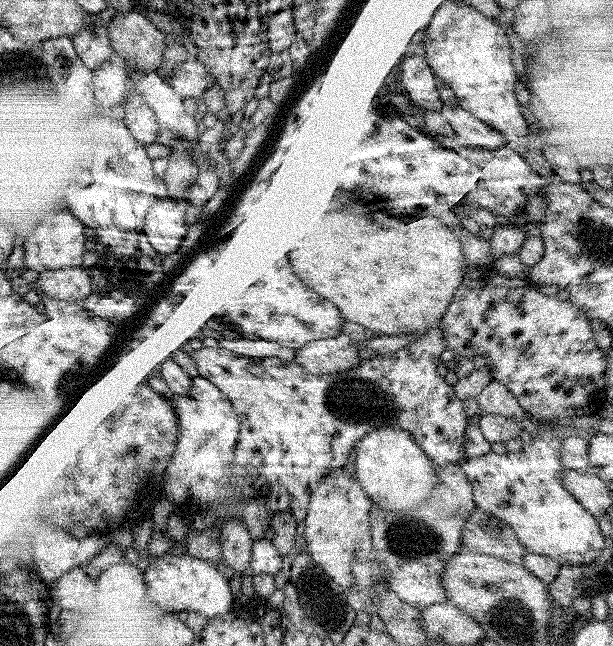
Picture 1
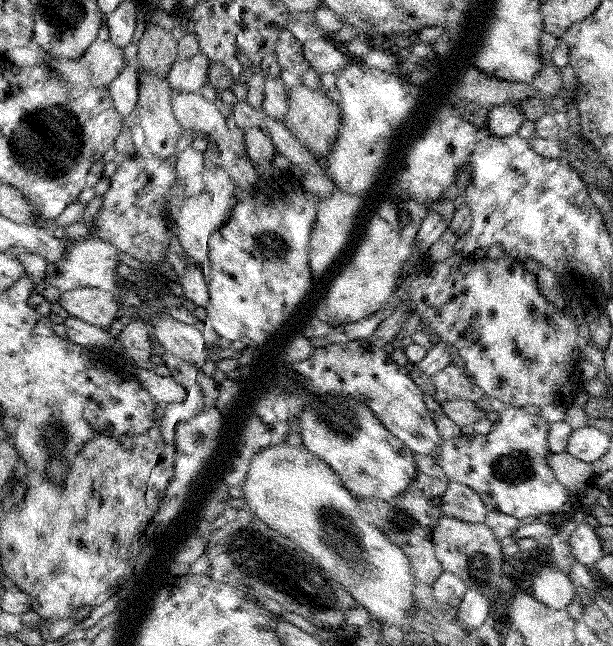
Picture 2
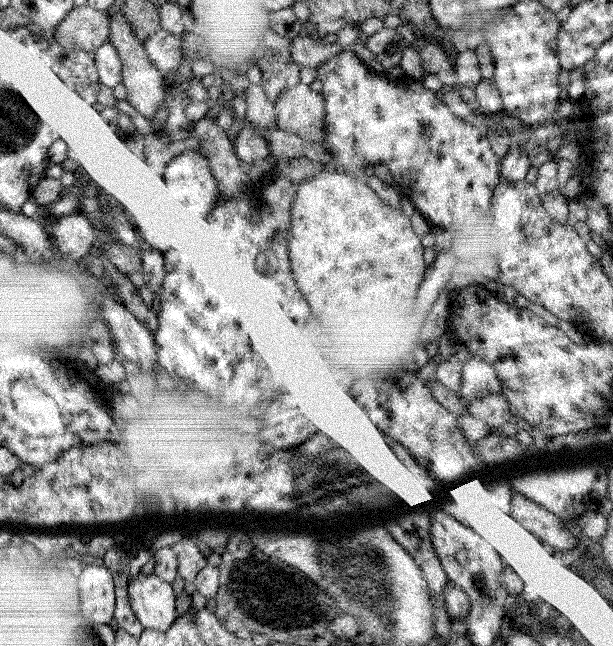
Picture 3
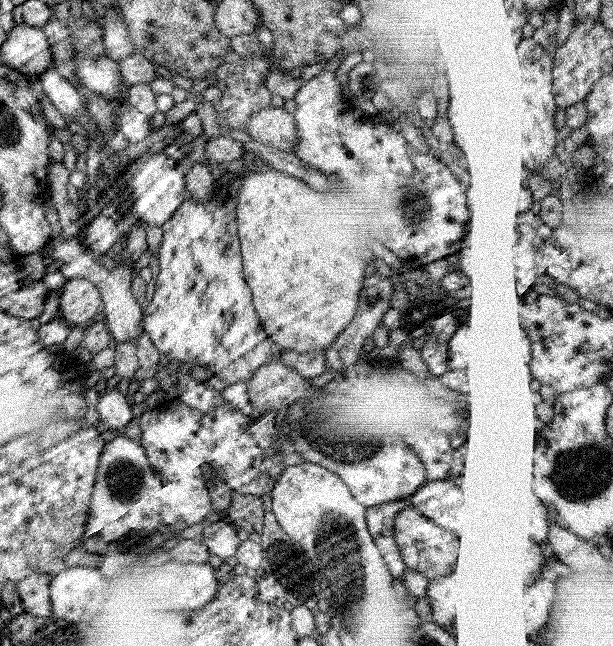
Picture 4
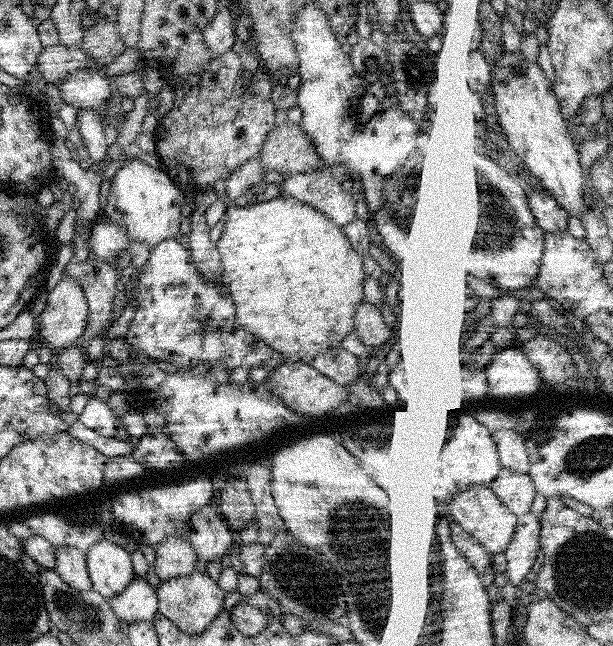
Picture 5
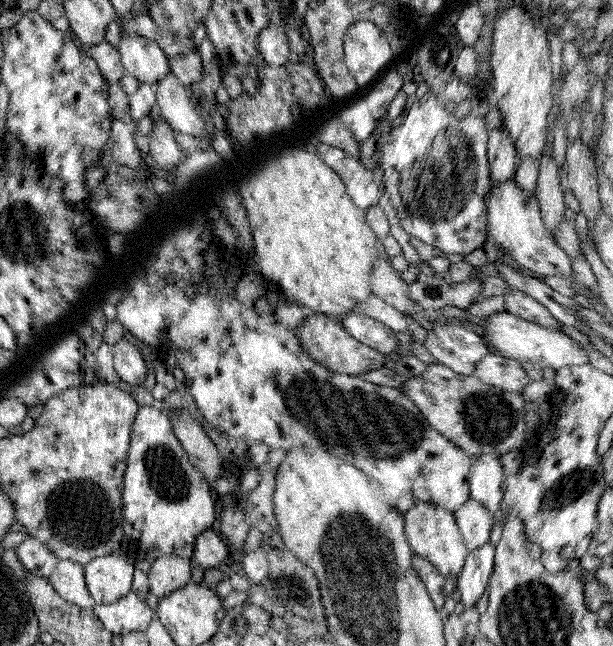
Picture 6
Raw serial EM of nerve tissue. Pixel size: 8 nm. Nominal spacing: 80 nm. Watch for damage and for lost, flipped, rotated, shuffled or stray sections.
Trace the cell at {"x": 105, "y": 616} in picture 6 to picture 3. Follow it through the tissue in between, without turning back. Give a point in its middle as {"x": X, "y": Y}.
{"x": 123, "y": 616}

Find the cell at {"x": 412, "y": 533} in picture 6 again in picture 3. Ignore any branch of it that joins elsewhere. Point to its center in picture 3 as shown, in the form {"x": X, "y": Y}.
{"x": 474, "y": 563}

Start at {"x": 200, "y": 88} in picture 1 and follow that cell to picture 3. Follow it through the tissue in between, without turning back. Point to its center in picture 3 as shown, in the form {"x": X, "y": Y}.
{"x": 166, "y": 50}

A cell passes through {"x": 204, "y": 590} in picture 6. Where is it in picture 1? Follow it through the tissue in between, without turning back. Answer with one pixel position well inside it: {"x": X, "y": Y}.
{"x": 178, "y": 585}

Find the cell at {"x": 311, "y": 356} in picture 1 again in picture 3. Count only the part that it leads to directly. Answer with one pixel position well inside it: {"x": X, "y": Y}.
{"x": 288, "y": 421}

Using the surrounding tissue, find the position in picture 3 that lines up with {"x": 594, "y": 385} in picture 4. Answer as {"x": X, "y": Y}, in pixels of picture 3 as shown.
{"x": 590, "y": 424}

